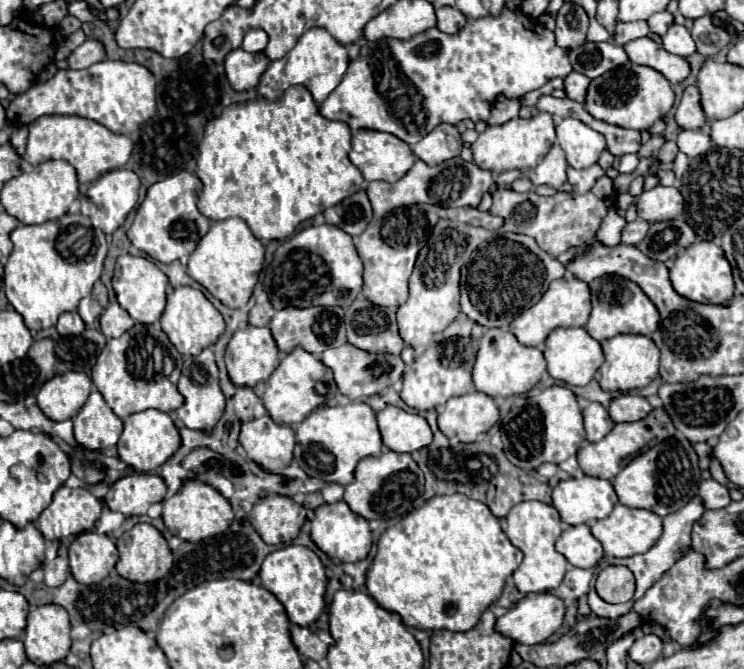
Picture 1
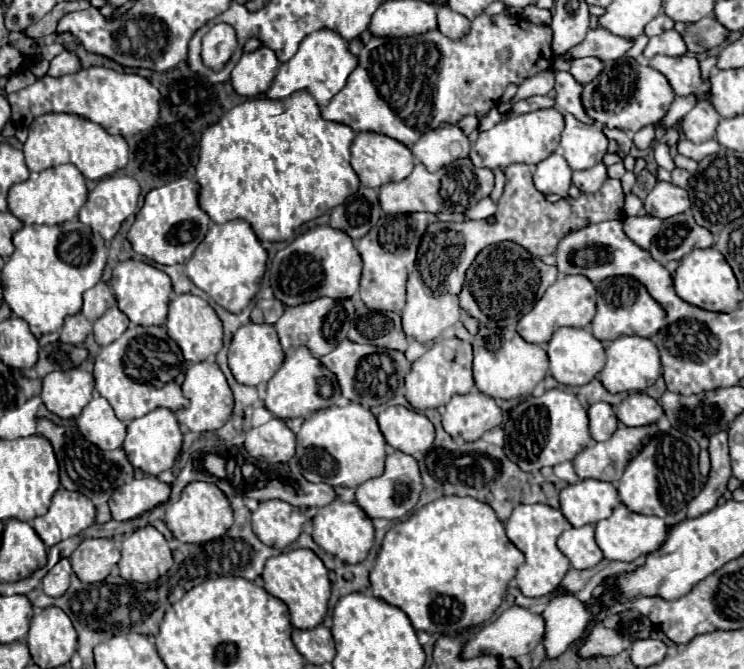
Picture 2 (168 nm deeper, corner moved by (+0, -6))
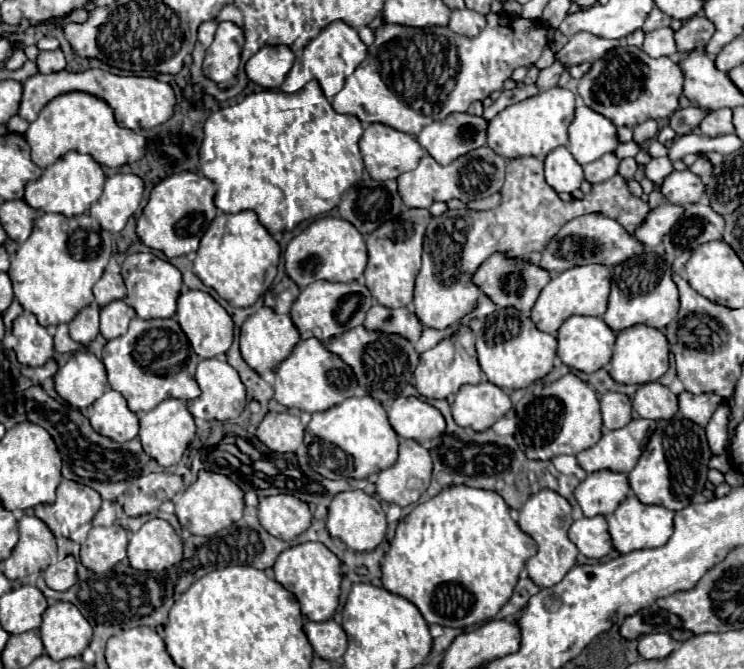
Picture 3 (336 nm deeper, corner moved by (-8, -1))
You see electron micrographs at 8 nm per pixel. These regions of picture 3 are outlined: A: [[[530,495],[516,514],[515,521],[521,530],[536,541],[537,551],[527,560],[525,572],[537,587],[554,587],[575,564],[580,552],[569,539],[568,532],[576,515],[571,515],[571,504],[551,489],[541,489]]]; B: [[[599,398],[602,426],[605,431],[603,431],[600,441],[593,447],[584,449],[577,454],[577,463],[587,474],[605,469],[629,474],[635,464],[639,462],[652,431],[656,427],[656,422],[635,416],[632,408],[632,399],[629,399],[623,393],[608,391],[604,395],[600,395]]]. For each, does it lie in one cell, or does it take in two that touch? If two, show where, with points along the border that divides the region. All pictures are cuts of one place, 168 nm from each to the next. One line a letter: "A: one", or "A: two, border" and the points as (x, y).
A: one
B: two, border (635, 417), (625, 426), (621, 426), (618, 429), (605, 430)

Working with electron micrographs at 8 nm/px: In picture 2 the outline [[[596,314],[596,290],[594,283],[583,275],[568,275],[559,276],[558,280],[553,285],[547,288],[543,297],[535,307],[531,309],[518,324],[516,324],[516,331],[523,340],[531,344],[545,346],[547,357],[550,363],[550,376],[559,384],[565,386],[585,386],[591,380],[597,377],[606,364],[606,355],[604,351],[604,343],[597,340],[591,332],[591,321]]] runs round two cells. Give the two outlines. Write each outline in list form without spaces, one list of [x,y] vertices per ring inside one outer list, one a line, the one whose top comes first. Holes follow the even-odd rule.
[[[562,275],[547,288],[535,307],[519,320],[515,329],[519,336],[523,337],[523,340],[531,344],[545,346],[558,328],[568,326],[568,328],[590,329],[595,314],[596,290],[594,283],[583,275]]]
[[[568,326],[558,328],[549,343],[546,343],[545,349],[550,363],[550,376],[565,386],[580,387],[589,384],[606,364],[604,343],[593,336],[591,329],[568,328]]]

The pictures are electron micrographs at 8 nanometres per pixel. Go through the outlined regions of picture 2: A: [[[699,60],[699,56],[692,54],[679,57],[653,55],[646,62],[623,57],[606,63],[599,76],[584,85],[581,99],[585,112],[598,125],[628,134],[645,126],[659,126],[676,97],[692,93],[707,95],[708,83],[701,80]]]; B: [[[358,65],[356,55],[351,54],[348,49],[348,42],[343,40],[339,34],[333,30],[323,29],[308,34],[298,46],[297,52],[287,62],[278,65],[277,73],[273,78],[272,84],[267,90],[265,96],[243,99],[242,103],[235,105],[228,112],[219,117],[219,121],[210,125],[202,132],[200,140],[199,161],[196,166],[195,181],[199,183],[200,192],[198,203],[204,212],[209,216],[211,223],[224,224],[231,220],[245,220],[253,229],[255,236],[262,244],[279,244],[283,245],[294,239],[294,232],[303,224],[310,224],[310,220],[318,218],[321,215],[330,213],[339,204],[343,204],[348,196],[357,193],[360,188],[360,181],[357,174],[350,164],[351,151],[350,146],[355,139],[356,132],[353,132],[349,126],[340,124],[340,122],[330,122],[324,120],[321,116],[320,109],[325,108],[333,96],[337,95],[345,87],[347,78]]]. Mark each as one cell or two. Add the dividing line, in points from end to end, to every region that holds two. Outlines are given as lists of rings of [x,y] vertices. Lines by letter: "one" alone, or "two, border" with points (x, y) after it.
A: two, border (646, 61), (666, 79), (676, 96)
B: two, border (264, 96), (280, 99), (285, 98), (293, 91), (305, 88), (313, 96), (319, 109)

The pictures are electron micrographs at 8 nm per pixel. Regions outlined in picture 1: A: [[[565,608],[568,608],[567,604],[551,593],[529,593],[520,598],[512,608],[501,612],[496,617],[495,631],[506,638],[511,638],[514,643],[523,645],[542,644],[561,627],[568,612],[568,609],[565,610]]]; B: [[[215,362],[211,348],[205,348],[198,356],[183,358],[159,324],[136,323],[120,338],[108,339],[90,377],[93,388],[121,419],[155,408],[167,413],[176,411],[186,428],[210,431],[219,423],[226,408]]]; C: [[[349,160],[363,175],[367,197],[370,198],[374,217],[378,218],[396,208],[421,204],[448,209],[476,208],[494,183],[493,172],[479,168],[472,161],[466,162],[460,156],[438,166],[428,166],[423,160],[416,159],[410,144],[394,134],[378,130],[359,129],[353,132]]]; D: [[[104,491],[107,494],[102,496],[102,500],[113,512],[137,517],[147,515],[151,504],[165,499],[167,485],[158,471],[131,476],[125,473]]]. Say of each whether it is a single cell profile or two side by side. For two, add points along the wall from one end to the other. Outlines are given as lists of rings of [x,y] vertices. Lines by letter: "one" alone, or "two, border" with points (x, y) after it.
A: one
B: two, border (184, 358), (176, 384), (183, 402), (176, 411)
C: two, border (416, 159), (412, 166), (395, 181), (374, 180), (365, 184)
D: one

